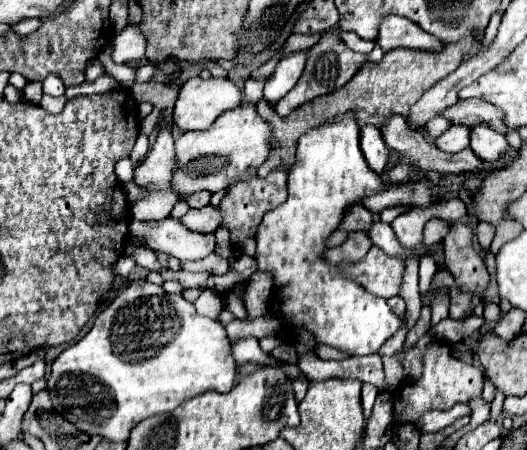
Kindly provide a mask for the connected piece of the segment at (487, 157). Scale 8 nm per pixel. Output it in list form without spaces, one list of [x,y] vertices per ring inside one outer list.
[[[485,124],[473,126],[469,138],[471,138],[469,146],[475,152],[475,156],[481,156],[481,160],[485,162],[495,162],[509,148],[505,136],[499,132],[493,132]]]

